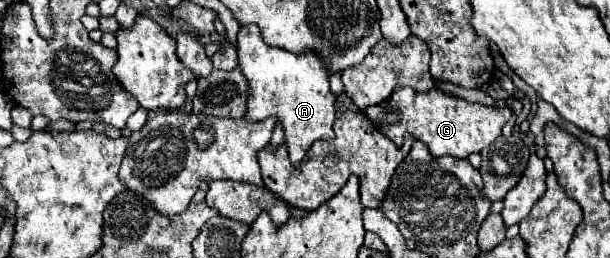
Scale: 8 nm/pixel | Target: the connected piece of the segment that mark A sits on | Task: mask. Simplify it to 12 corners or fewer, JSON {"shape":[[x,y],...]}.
{"shape":[[238,31],[248,121],[276,117],[298,167],[334,137],[336,97],[314,53]]}

